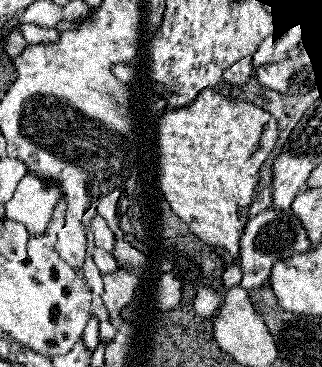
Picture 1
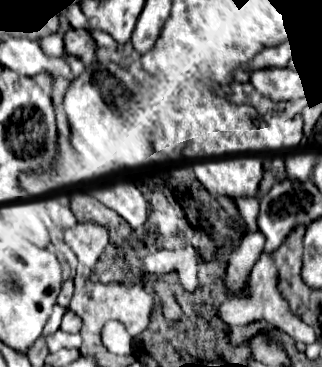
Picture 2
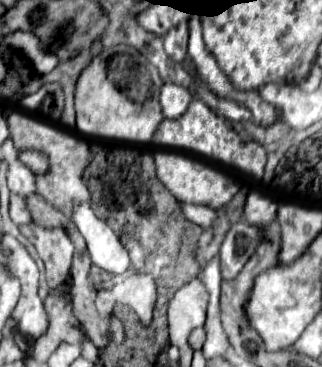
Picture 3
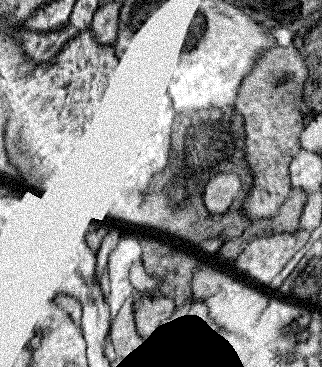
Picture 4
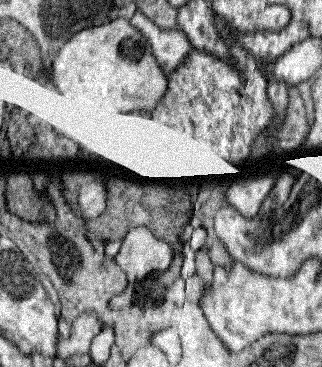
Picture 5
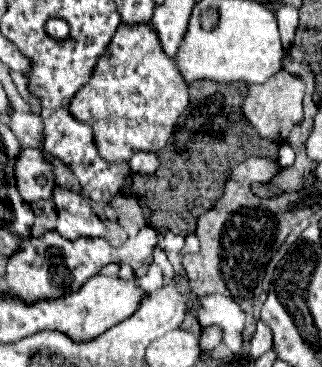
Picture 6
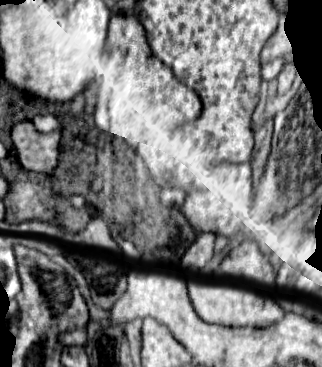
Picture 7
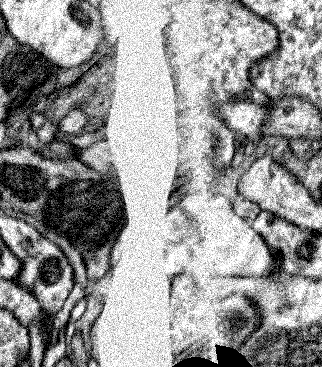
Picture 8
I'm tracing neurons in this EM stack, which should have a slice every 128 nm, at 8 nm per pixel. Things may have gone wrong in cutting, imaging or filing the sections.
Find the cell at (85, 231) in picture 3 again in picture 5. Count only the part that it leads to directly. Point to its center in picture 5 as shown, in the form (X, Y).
(139, 254)

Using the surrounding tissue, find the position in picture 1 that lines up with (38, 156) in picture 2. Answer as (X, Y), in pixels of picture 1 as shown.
(62, 138)

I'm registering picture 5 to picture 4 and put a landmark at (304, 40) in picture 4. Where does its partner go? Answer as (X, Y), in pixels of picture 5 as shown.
(42, 59)

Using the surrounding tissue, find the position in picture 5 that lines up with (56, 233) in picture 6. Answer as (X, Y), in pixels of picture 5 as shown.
(261, 208)

